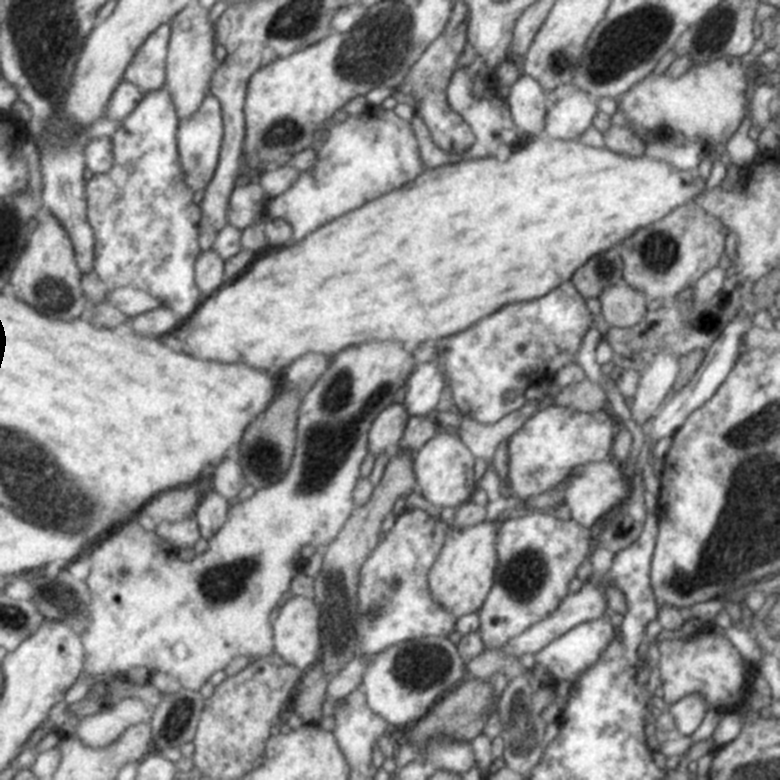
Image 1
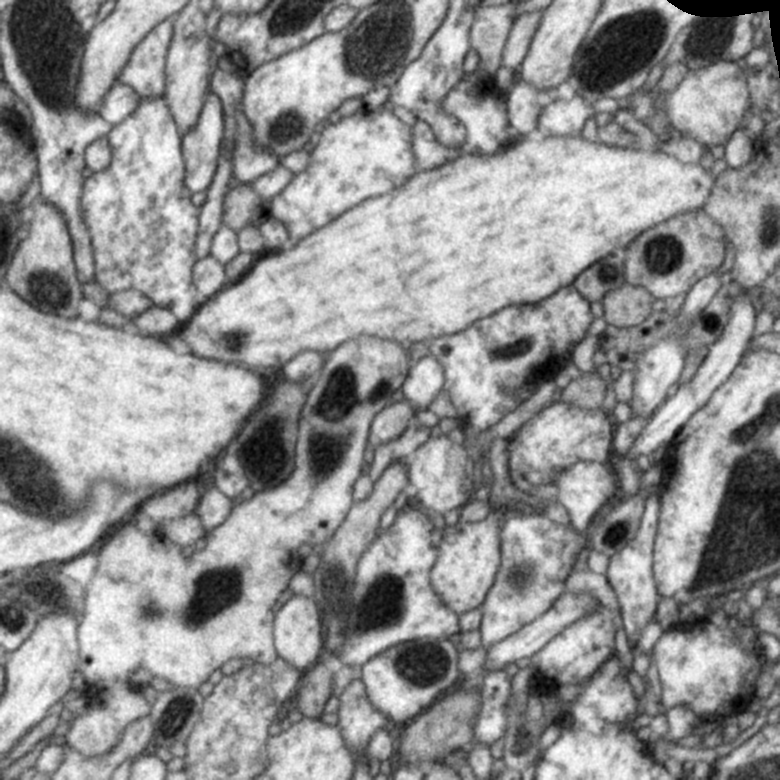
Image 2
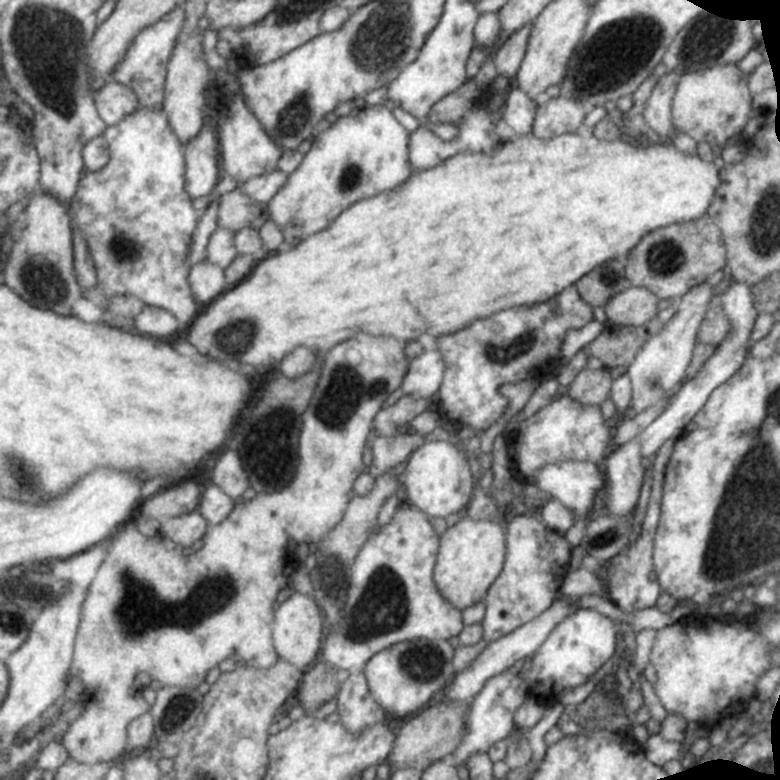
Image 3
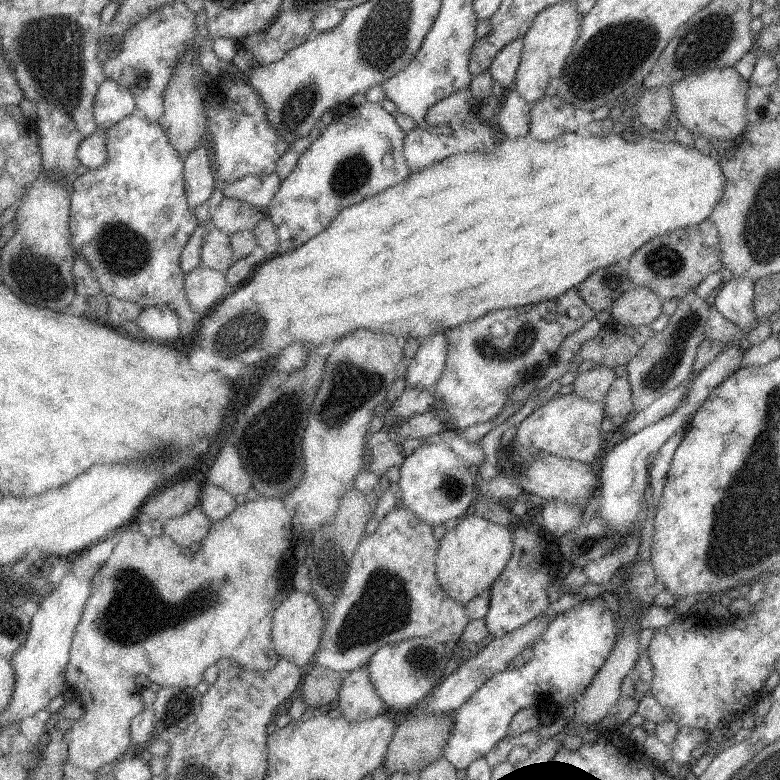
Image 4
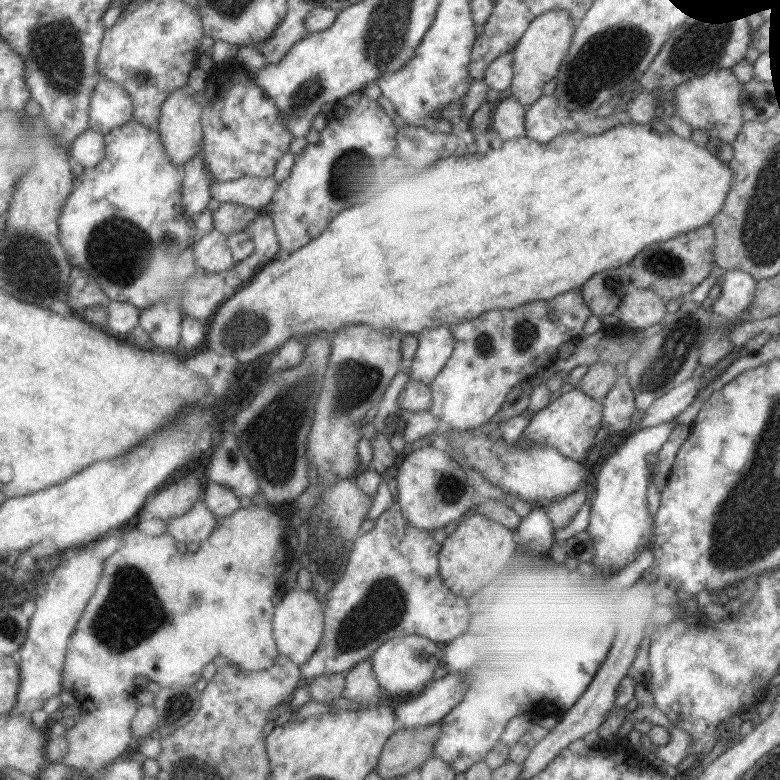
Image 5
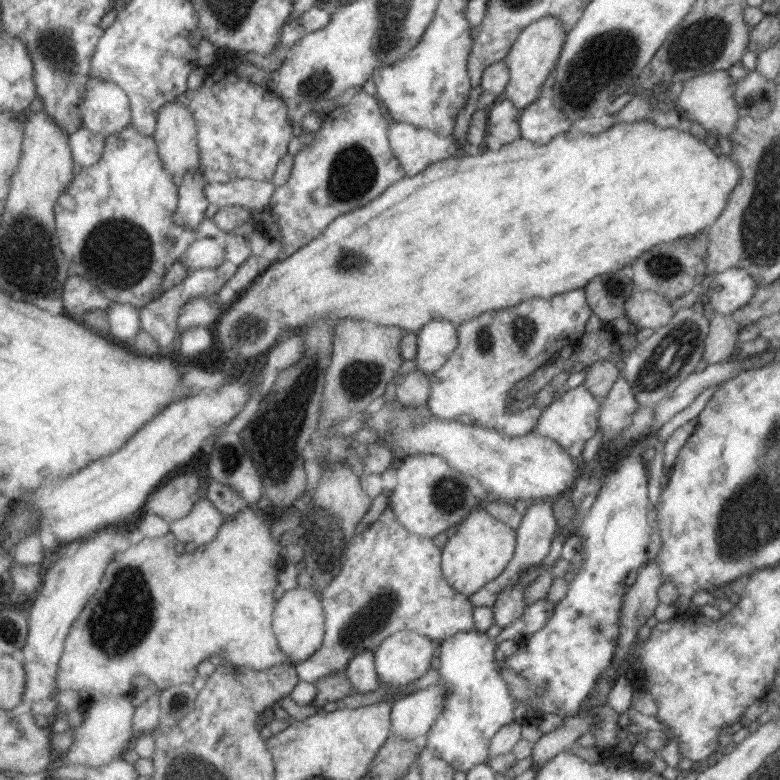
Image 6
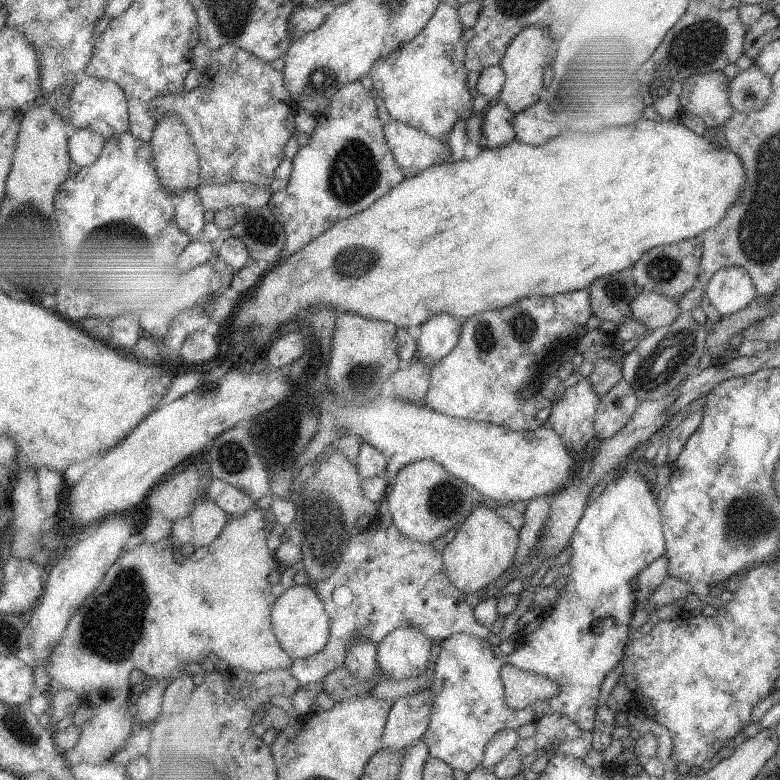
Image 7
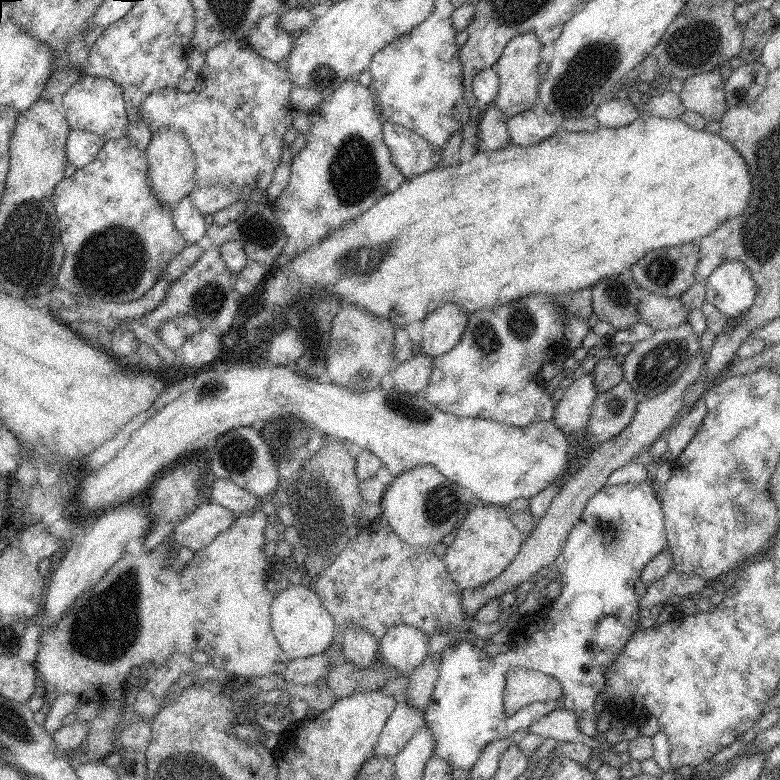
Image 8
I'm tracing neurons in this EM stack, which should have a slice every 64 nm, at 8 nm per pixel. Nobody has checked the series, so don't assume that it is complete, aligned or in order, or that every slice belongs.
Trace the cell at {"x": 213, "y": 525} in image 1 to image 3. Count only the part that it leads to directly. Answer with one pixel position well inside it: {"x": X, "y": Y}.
{"x": 217, "y": 505}

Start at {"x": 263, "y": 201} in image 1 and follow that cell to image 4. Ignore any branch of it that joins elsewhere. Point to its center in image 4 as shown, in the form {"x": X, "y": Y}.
{"x": 232, "y": 215}

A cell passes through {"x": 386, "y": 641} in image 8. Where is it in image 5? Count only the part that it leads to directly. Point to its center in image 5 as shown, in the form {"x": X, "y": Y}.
{"x": 405, "y": 666}

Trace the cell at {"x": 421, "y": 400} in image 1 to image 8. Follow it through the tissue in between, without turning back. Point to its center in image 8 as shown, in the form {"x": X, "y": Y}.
{"x": 444, "y": 331}

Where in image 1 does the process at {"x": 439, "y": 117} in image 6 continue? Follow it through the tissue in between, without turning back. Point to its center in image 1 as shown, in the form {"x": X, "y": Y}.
{"x": 426, "y": 89}

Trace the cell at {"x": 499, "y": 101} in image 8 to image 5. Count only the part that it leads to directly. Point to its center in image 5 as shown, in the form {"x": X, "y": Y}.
{"x": 536, "y": 58}

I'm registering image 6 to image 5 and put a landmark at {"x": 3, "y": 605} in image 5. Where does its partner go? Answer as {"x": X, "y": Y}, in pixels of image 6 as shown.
{"x": 3, "y": 605}

